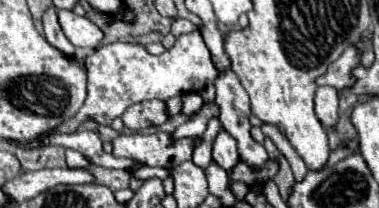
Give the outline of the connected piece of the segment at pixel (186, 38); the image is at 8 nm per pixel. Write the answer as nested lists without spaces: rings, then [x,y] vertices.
[[[196,28],[190,34],[178,36],[176,44],[166,50],[160,56],[150,56],[144,46],[140,44],[126,44],[126,42],[114,42],[108,46],[102,46],[92,56],[84,60],[88,70],[88,96],[80,112],[70,118],[68,122],[60,124],[54,132],[70,134],[74,132],[84,120],[94,118],[98,124],[110,126],[110,122],[116,116],[122,116],[122,112],[142,100],[168,100],[172,96],[188,94],[188,92],[200,92],[208,84],[214,84],[216,78],[222,74],[222,70],[216,68],[216,62],[212,60],[212,54],[202,38],[202,30]]]

